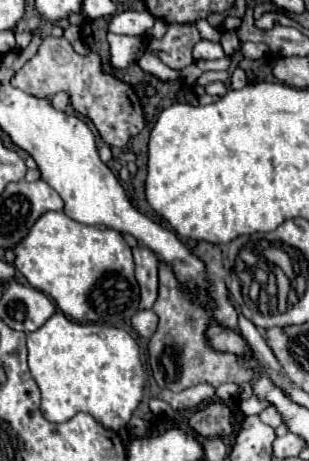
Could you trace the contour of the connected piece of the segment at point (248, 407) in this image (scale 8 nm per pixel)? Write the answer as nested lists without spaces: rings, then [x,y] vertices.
[[[251,395],[247,401],[241,401],[241,403],[239,403],[239,411],[241,411],[245,417],[249,417],[249,415],[261,413],[261,411],[267,409],[269,405],[271,405],[269,401],[263,401],[263,399],[259,399],[257,395]]]

